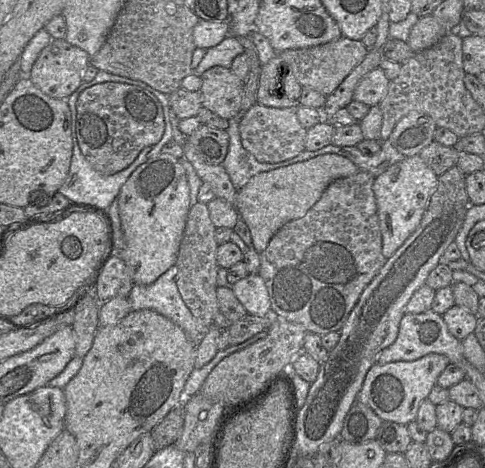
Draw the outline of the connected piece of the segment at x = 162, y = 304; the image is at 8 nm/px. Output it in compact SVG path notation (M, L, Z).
M174 265L152 284L133 284L128 295L131 310L151 309L158 312L178 325L198 345L205 334L199 332L194 316L180 296L176 274L177 267Z

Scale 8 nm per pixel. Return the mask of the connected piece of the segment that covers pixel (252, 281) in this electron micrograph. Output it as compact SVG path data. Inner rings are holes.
M248 274L233 284L232 290L247 313L255 316L272 315L268 289L259 274Z

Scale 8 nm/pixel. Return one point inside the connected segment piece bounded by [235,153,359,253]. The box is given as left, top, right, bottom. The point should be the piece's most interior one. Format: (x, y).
(269, 200)

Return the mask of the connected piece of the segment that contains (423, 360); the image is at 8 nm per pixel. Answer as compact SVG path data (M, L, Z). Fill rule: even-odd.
M429 353L410 361L375 363L366 374L357 401L370 407L382 420L407 425L415 420L420 404L428 397L448 364L448 357L438 353Z

